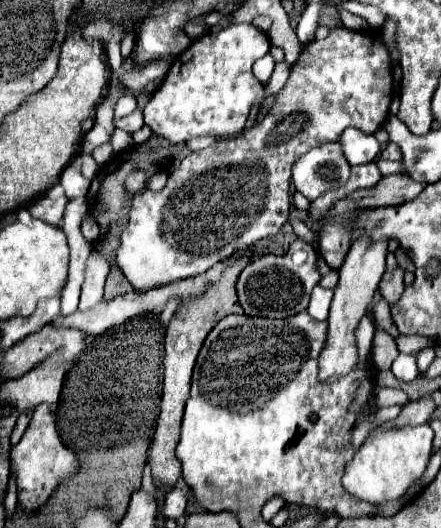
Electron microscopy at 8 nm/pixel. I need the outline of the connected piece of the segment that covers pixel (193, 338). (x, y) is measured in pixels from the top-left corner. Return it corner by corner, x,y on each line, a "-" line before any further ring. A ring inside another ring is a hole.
246,249
242,255
238,255
238,259
228,265
220,279
216,283
210,283
204,291
204,295
192,295
192,299
184,299
168,329
166,329
166,343
164,343
164,363
166,363
166,371
164,371
164,395
162,395
162,409
158,415
158,423
156,423
156,433
150,445
150,453
148,453
148,465
152,469
152,477
154,483
160,483
164,487
172,487
178,477
182,475
180,469
180,461
174,455
174,449
178,445
180,439
180,423
182,423
182,413
184,413
184,405
190,397
190,379
192,379
192,369
196,363
196,357
200,353
200,347
204,343
204,339
208,337
208,331
212,331
212,327
224,319
230,313
242,313
242,307
238,303
238,295
236,295
236,279
242,273
242,269
250,263
252,259
252,249

